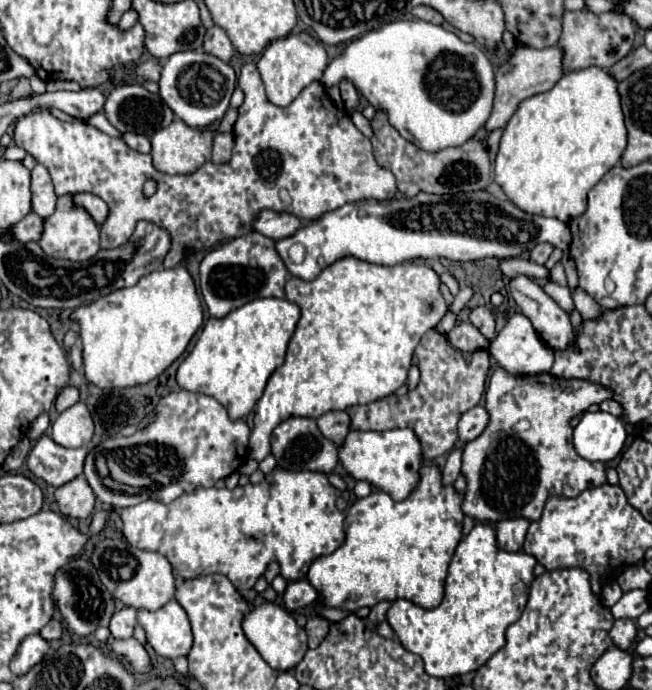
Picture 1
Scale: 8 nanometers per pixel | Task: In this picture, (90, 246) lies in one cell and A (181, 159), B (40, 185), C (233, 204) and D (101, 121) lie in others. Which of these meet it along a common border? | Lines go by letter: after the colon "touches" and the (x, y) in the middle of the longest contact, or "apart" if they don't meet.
A: apart
B: touches (53, 210)
C: touches (100, 237)
D: apart

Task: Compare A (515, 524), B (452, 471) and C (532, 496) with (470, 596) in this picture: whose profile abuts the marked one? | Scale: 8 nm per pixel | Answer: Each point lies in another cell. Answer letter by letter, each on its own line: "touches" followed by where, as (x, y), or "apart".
A: touches (499, 546)
B: apart
C: touches (484, 522)

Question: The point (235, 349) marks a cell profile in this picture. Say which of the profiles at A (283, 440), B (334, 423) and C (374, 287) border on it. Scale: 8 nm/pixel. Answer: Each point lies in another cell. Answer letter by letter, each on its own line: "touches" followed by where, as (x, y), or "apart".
A: apart
B: apart
C: touches (285, 354)

